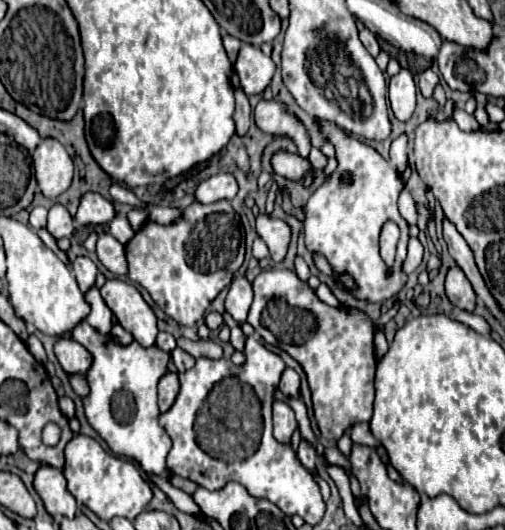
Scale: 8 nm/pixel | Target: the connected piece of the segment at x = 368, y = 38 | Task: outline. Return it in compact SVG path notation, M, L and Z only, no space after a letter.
M363 29L359 35L361 35L361 41L363 41L365 49L367 49L373 57L377 57L379 51L381 51L381 49L379 49L379 43L377 43L377 37L375 37L369 29Z

